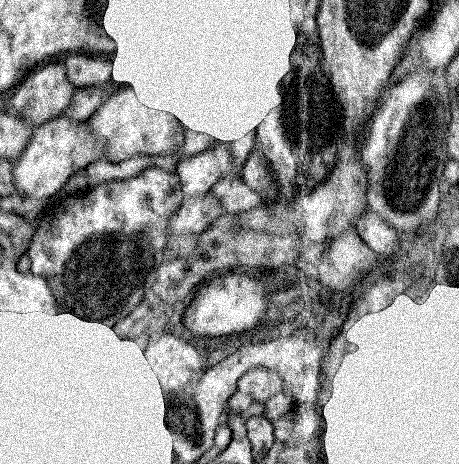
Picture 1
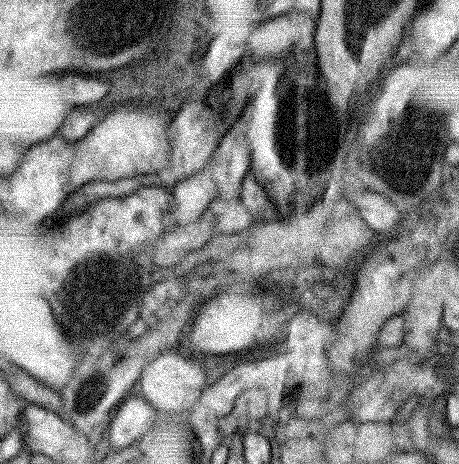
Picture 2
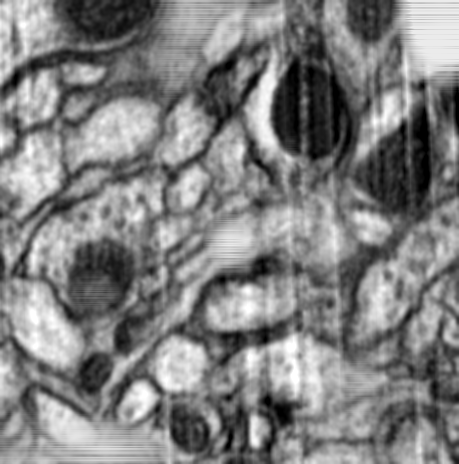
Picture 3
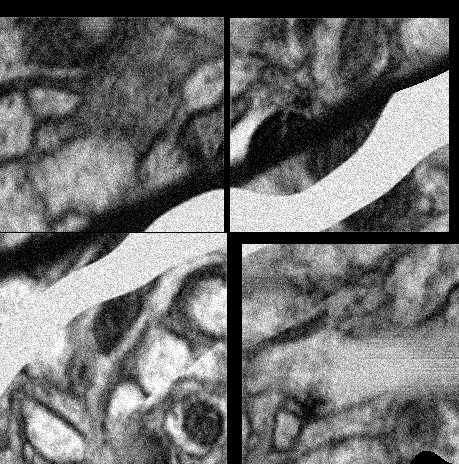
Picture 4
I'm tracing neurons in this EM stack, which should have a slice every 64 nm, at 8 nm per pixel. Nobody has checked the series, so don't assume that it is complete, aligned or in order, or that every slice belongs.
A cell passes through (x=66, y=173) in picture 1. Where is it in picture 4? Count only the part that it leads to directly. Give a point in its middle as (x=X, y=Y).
(x=9, y=219)

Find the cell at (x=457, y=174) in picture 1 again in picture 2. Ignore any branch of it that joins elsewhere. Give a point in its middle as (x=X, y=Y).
(x=454, y=154)

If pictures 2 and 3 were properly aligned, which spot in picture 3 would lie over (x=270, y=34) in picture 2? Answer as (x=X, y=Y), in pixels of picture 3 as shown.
(x=273, y=16)

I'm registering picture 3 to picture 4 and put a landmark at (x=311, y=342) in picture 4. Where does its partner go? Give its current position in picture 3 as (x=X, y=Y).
(x=285, y=344)

